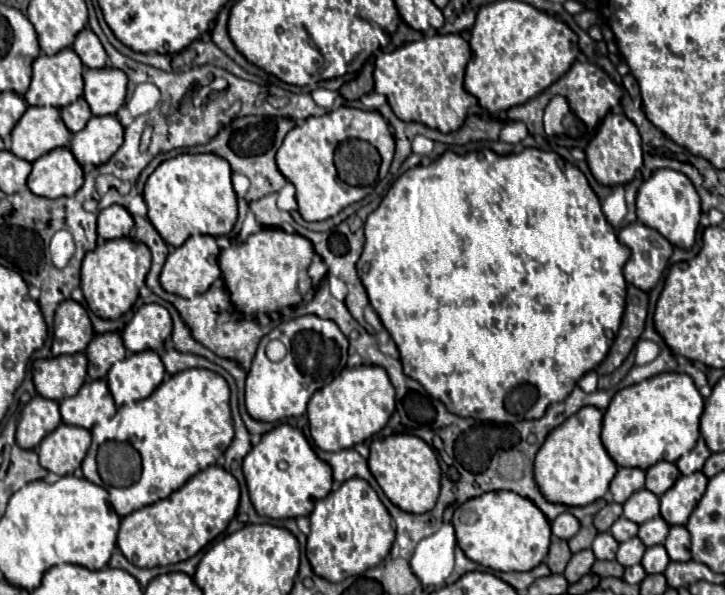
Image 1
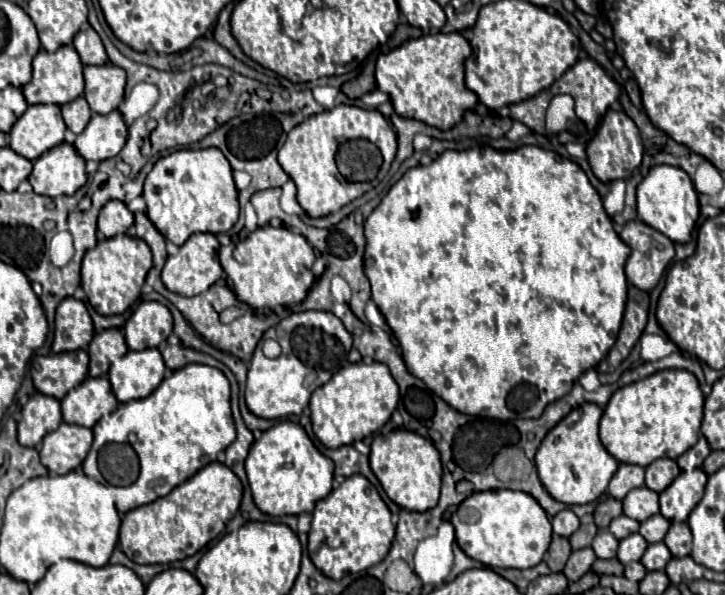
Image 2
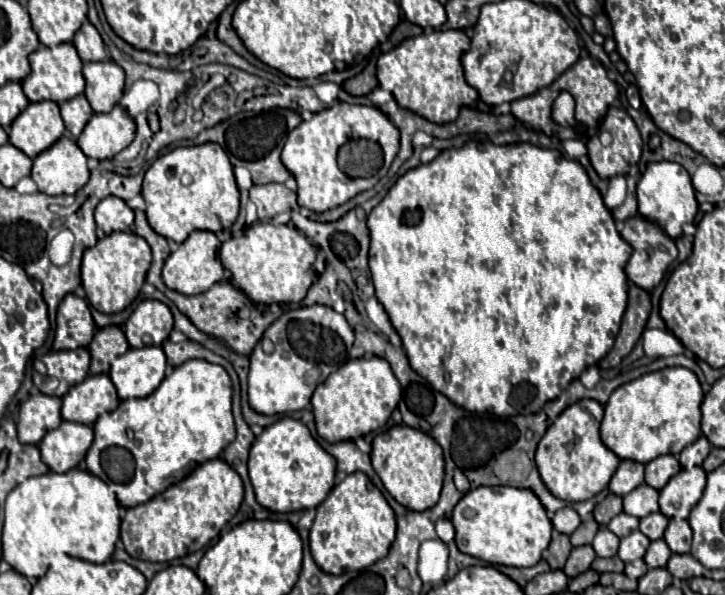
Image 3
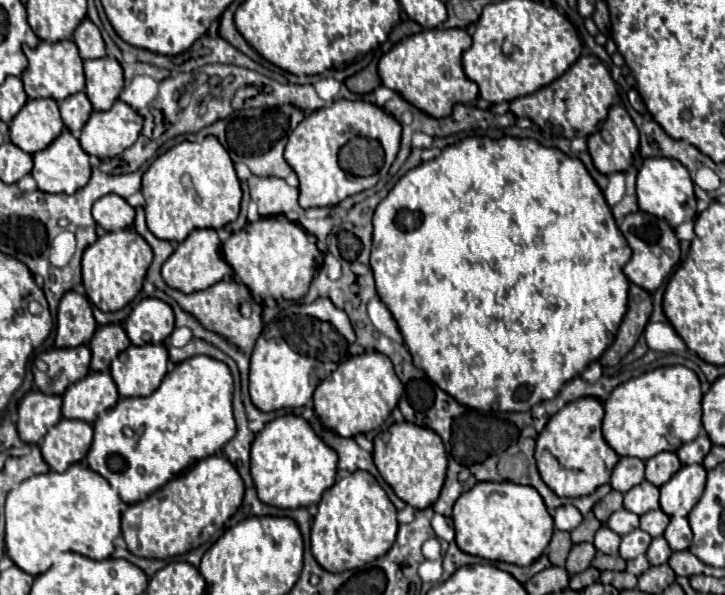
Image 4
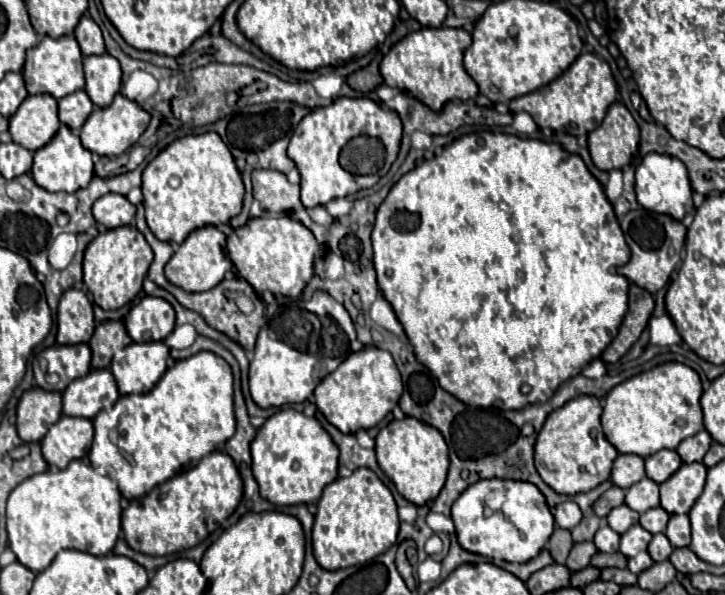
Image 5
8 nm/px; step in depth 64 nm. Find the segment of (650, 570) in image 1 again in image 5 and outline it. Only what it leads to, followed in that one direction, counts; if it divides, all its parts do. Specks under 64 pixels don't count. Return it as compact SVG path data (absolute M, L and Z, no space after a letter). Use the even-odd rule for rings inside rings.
M654 534L652 542L648 544L648 554L654 562L664 562L668 560L668 556L672 554L672 544L668 542L668 538L664 534Z

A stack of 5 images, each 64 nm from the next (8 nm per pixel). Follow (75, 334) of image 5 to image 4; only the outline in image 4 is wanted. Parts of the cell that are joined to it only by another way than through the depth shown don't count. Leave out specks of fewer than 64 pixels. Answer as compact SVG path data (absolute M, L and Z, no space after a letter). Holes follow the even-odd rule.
M66 292L58 306L56 346L74 348L80 344L88 344L94 330L96 330L96 320L92 316L92 308L86 296L80 296L76 292Z

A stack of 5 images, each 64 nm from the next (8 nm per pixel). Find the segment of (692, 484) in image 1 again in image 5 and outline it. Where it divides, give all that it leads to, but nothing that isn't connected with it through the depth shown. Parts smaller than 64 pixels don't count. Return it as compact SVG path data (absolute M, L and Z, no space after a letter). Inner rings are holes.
M682 464L666 482L660 484L660 506L668 514L688 514L704 490L706 466Z

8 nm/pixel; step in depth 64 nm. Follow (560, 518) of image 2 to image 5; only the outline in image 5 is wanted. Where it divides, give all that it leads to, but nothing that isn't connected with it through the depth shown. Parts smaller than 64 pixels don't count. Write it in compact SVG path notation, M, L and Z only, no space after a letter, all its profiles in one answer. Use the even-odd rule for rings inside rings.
M564 502L564 504L558 504L554 508L554 520L560 528L564 530L572 530L580 520L582 520L582 512L578 508L576 502Z

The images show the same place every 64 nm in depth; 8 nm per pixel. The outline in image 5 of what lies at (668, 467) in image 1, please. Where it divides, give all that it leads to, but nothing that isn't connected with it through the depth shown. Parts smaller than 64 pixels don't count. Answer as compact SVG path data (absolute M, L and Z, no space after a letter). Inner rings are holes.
M660 450L646 458L646 476L656 484L668 480L682 466L680 456L674 450Z

